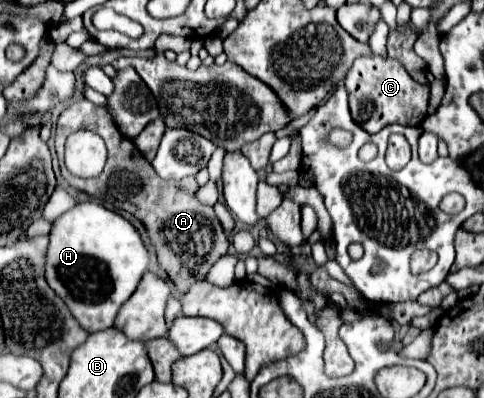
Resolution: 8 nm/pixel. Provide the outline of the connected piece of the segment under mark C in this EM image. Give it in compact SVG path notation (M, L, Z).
M362 55L346 73L344 83L350 95L352 119L370 135L392 123L420 125L428 115L430 87L414 81L398 59L382 55Z

